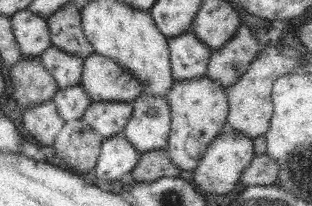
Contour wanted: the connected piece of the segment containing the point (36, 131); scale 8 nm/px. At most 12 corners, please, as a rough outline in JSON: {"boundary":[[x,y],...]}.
{"boundary":[[53,99],[24,108],[24,128],[39,142],[53,146],[65,120]]}

